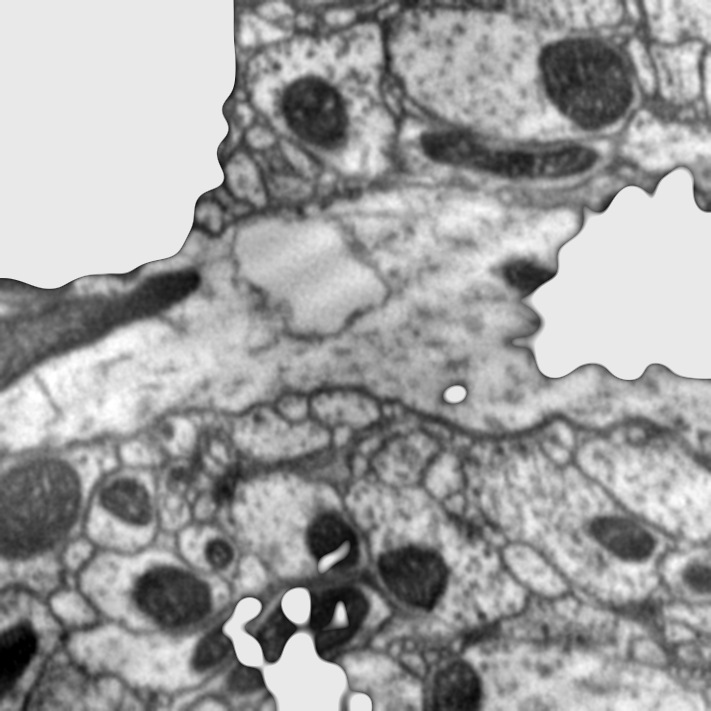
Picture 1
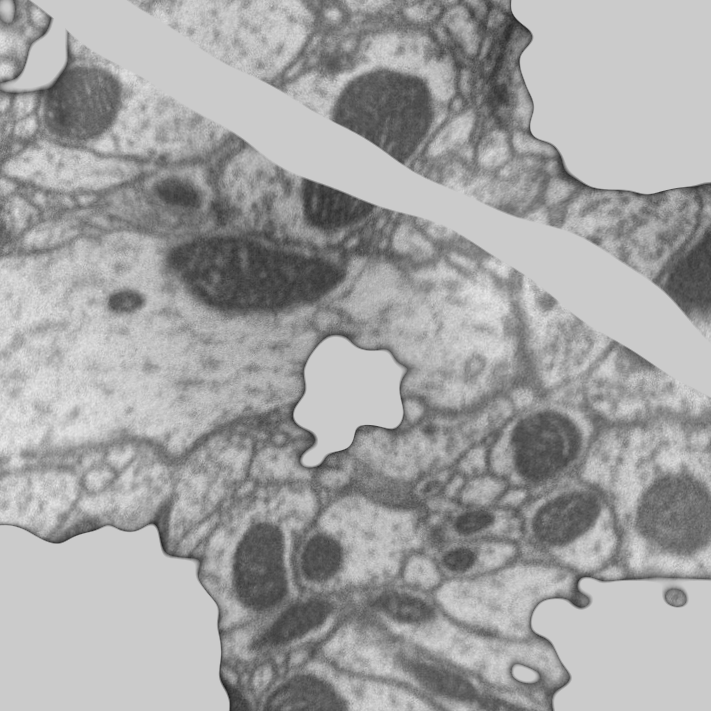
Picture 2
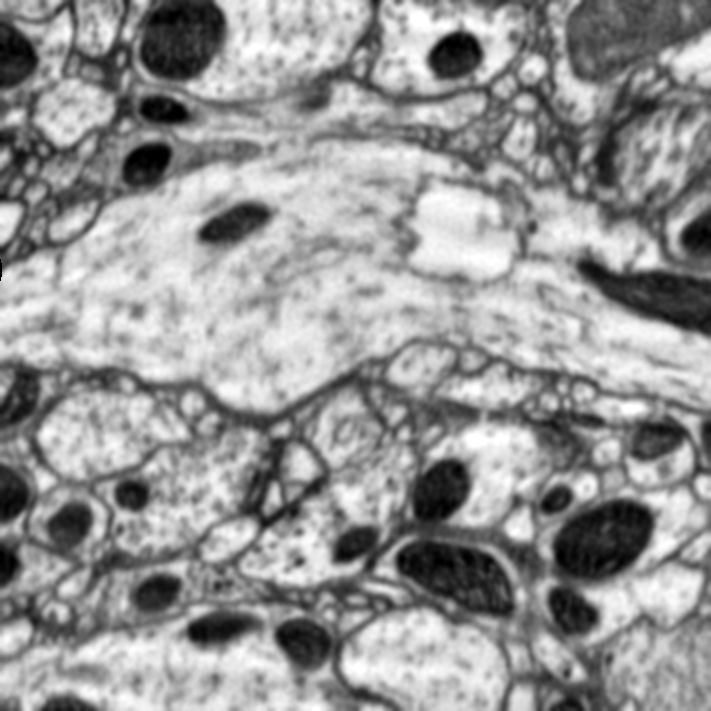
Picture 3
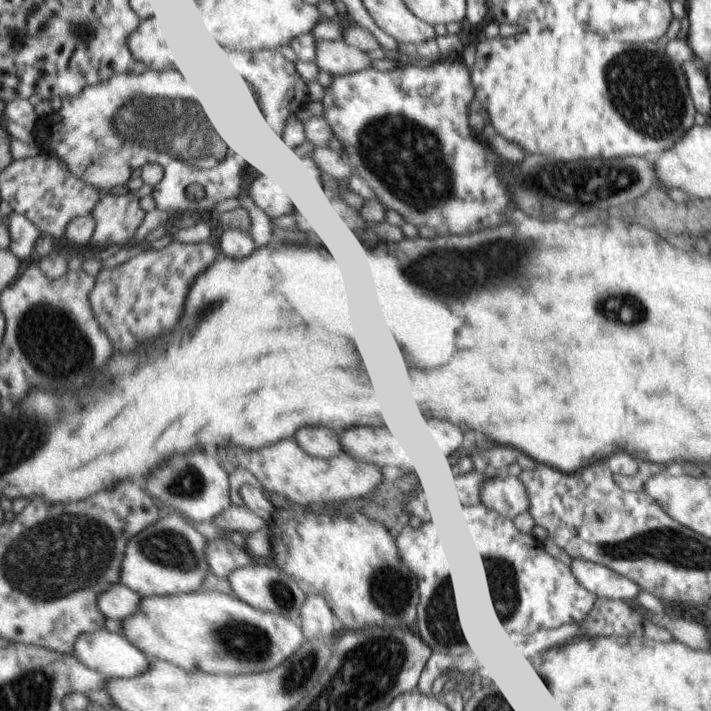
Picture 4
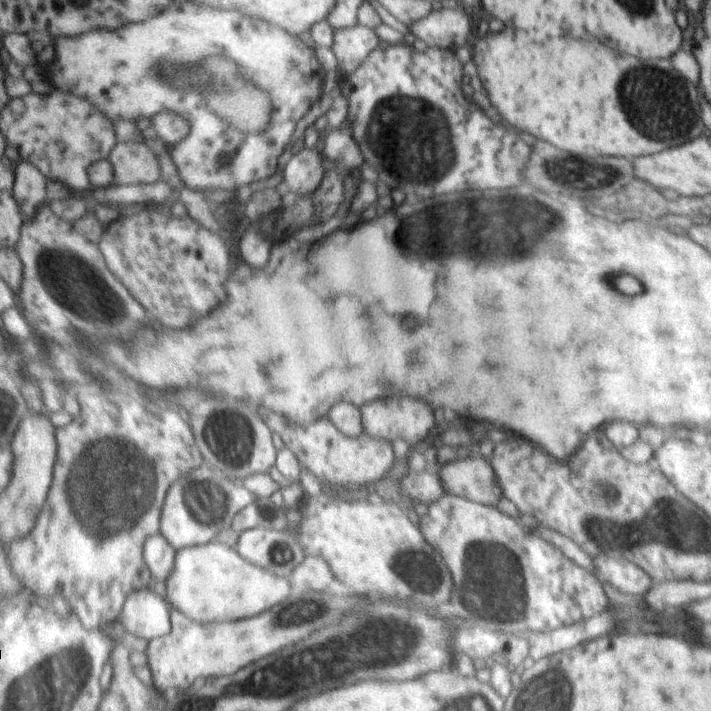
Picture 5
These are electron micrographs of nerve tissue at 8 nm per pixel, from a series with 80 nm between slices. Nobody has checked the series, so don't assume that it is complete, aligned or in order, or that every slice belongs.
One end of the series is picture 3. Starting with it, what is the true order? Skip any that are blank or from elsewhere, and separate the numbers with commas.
3, 1, 4, 5, 2

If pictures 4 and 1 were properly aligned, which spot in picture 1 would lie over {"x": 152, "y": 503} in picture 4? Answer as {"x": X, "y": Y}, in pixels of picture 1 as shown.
{"x": 122, "y": 449}

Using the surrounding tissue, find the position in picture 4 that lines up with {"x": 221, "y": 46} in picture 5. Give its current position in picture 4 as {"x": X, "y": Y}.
{"x": 179, "y": 100}

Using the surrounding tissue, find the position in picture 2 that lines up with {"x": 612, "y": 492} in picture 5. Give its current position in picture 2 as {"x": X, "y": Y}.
{"x": 133, "y": 512}

